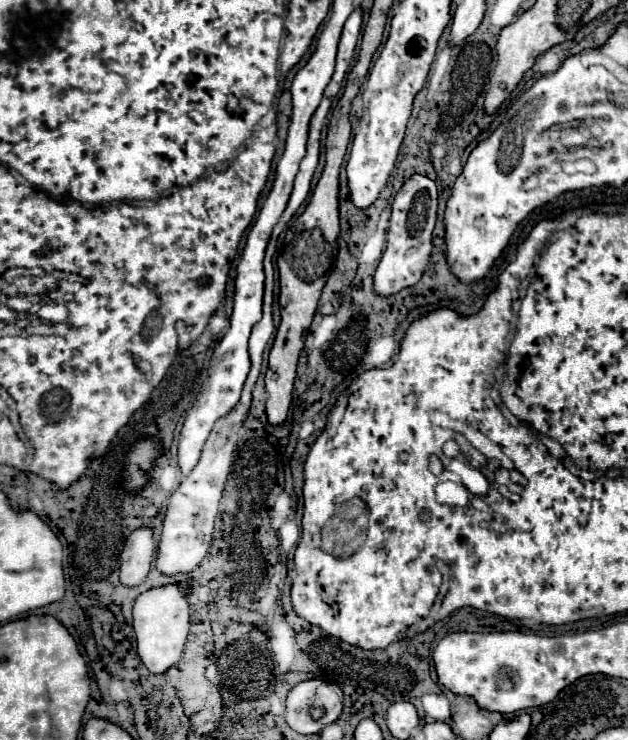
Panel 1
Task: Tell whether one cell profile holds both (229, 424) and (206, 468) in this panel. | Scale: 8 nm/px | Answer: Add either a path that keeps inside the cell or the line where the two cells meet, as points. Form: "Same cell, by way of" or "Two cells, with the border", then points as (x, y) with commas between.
Same cell, by way of (218, 451)

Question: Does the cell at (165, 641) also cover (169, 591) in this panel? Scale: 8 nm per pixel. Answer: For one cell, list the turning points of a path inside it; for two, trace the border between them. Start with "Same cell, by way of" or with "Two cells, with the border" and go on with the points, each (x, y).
Same cell, by way of (169, 616)

